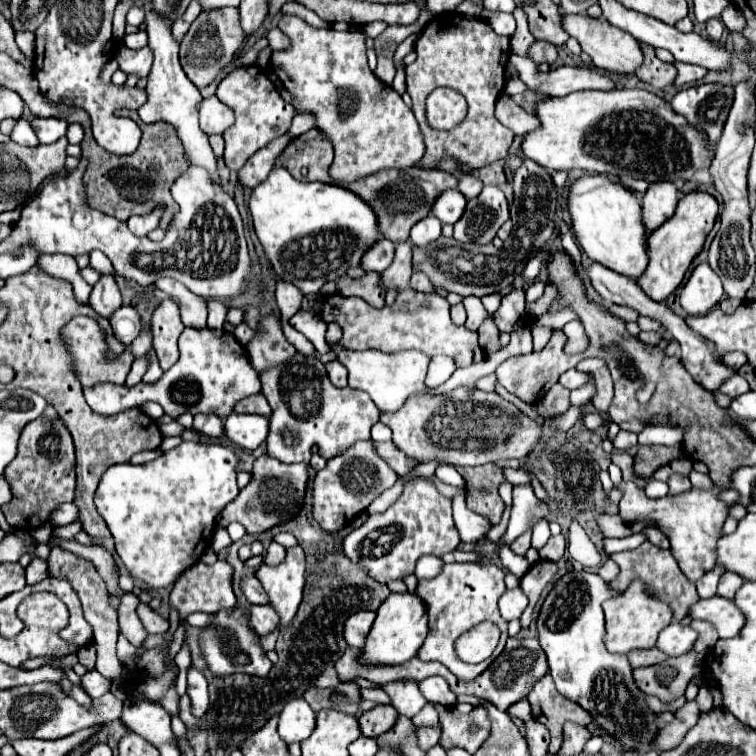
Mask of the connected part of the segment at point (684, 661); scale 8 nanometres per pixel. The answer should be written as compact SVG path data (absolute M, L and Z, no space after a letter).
M692 650L684 656L670 658L656 666L636 668L634 682L644 694L656 696L662 702L674 702L676 698L684 696L688 682L702 672L704 658L704 654Z

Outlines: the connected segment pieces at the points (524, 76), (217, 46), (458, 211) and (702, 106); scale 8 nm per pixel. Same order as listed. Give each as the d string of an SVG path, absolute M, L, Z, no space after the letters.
M512 54L510 60L518 68L520 80L528 86L528 90L536 92L542 98L560 98L578 90L612 90L614 88L614 82L596 70L560 66L548 72L540 72L538 64L530 58L520 58Z
M222 8L212 12L200 12L200 16L192 22L190 30L184 34L180 42L180 64L186 72L188 80L196 88L208 86L220 68L224 68L232 56L242 46L242 30L238 30L238 10L236 8Z
M444 190L432 204L432 216L442 224L456 224L464 212L466 198L458 190Z
M702 84L680 90L672 98L672 108L704 130L712 142L718 142L732 102L734 88L730 84Z

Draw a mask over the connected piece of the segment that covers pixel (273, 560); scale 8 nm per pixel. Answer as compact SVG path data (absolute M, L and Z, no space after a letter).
M270 544L268 546L268 554L264 556L264 564L278 566L278 564L284 562L284 558L286 558L286 548L280 546L280 544Z

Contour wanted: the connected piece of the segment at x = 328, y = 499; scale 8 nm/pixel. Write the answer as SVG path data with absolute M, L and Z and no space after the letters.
M362 440L352 444L346 452L330 458L326 466L316 474L314 480L314 520L326 532L342 530L350 520L364 512L372 500L376 500L384 490L392 488L398 474L390 464L378 456L372 440Z

